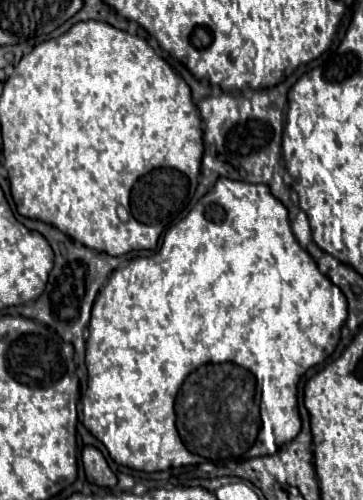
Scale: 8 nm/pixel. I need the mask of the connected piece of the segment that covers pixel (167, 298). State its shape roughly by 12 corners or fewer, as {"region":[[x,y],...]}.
{"region":[[220,177],[94,301],[82,423],[138,471],[273,455],[346,299]]}

